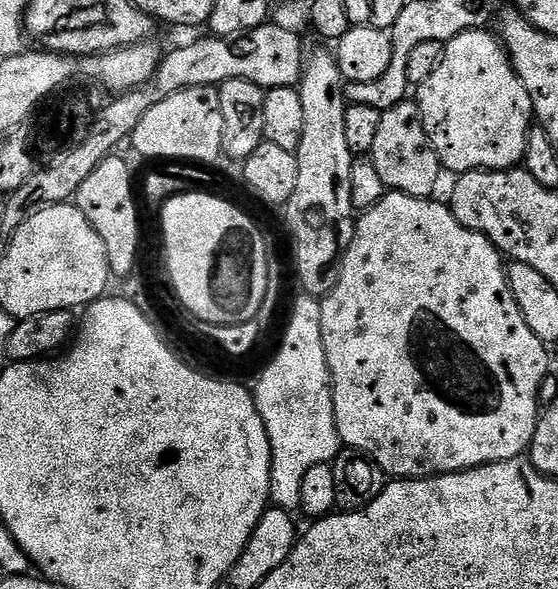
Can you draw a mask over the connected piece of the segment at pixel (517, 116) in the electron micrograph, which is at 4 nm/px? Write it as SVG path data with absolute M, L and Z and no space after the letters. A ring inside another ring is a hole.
M476 28L466 30L464 33L457 35L447 41L444 47L444 54L438 63L438 67L434 71L434 75L430 75L430 79L426 79L418 87L418 104L420 106L420 114L422 115L422 123L425 129L428 130L428 136L432 139L432 146L438 155L441 166L445 170L448 169L452 175L459 175L461 173L469 173L475 169L515 169L523 162L524 152L526 151L526 139L528 138L528 130L530 122L533 120L534 114L532 112L532 104L530 103L530 95L526 91L526 87L522 87L522 79L518 79L518 75L512 66L512 59L504 52L504 46L495 32L487 33L487 28Z

